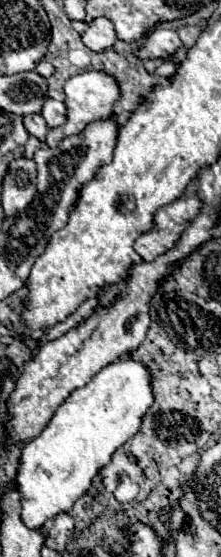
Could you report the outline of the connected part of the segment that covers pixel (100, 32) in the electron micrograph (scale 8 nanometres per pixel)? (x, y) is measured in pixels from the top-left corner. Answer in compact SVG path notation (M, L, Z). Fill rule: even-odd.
M100 17L96 21L92 21L86 29L86 33L82 35L82 43L96 51L96 53L102 53L106 51L108 47L112 47L116 43L116 33L114 33L114 25L112 21Z

